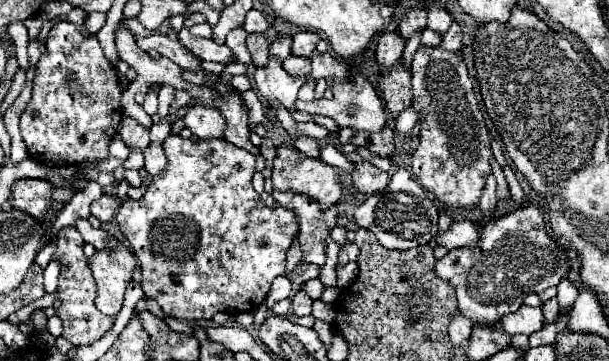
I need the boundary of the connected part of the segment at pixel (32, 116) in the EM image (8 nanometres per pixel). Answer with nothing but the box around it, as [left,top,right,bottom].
[20,21,122,167]

